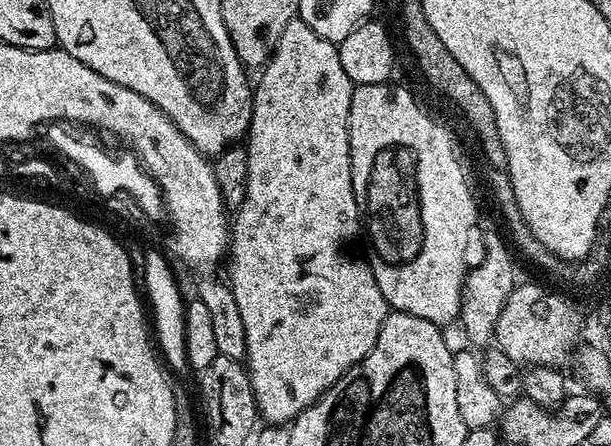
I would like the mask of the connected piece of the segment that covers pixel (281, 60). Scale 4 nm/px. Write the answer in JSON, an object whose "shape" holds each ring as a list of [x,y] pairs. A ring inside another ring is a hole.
{"shape":[[[291,21],[285,31],[281,31],[281,39],[275,45],[275,52],[271,54],[266,65],[262,66],[259,82],[253,85],[253,111],[251,112],[251,126],[247,128],[245,148],[249,159],[249,179],[245,191],[245,203],[234,214],[231,225],[231,239],[229,242],[229,262],[231,261],[231,277],[229,284],[233,299],[237,299],[237,308],[241,310],[241,320],[245,323],[245,343],[247,356],[245,368],[251,376],[251,386],[255,396],[255,408],[258,416],[263,417],[268,426],[286,426],[300,417],[310,405],[314,405],[325,390],[333,387],[341,375],[349,367],[353,367],[377,343],[383,320],[387,318],[389,306],[381,295],[381,287],[377,287],[377,279],[373,275],[370,264],[343,248],[347,241],[354,239],[361,233],[361,214],[359,204],[353,191],[353,175],[351,174],[351,148],[349,147],[349,111],[351,110],[351,90],[353,83],[349,75],[345,75],[345,67],[341,67],[341,55],[336,42],[321,39],[313,27],[304,21]]]}

